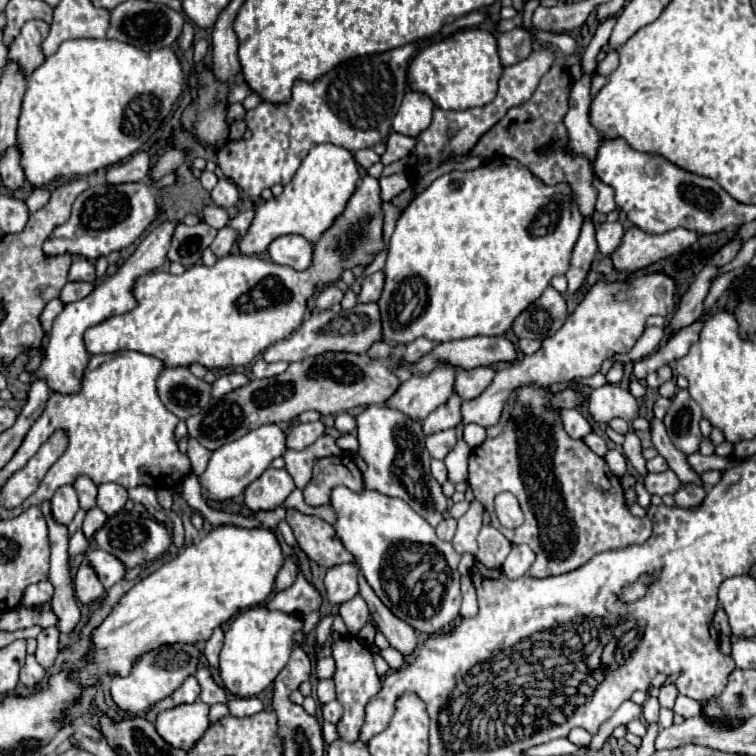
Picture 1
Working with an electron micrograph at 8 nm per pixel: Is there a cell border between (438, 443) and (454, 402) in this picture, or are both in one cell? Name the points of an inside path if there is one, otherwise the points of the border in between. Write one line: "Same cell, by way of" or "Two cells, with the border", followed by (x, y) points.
Two cells, with the border (425, 436), (433, 435), (434, 433), (445, 431), (446, 429), (458, 429)

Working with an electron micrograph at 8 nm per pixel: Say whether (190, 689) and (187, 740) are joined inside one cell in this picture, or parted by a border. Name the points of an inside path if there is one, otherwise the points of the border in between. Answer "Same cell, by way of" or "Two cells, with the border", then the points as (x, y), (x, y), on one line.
Two cells, with the border (154, 721), (157, 717), (157, 714), (160, 711), (165, 711), (166, 709), (177, 707), (178, 705), (194, 703), (194, 701), (197, 701), (200, 698)

